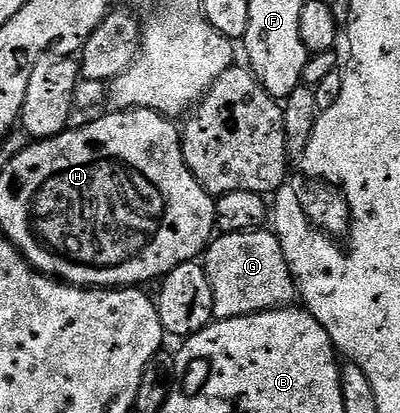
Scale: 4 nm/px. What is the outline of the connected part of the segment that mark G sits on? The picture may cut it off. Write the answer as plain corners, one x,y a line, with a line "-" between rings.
272,229
214,237
203,255
203,265
213,293
214,319
242,318
264,310
279,310
298,297
297,283

